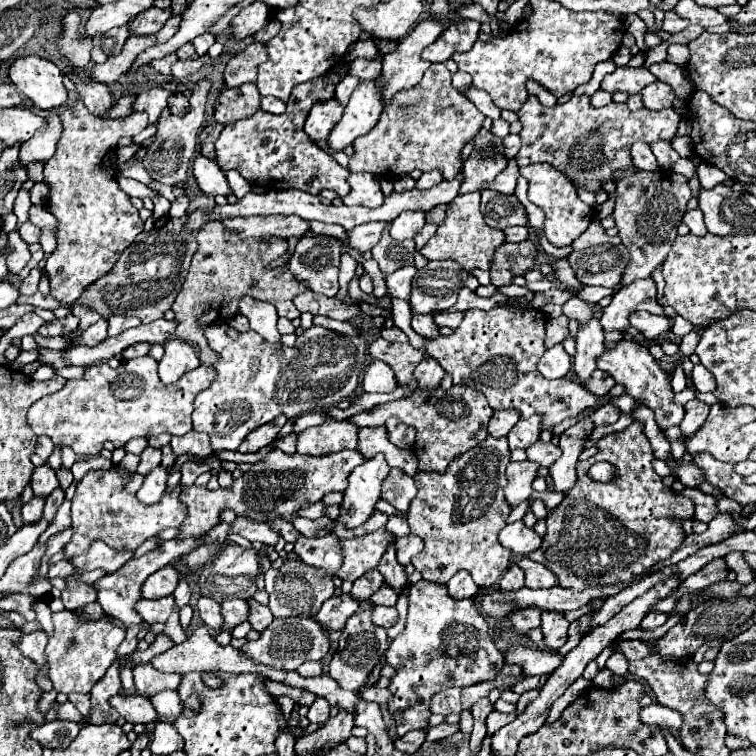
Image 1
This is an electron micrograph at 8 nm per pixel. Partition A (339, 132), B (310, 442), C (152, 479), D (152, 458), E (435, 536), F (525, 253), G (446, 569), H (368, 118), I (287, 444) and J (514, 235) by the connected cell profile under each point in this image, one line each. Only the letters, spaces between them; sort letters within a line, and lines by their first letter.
A H
B
C
D
E G
F
I
J

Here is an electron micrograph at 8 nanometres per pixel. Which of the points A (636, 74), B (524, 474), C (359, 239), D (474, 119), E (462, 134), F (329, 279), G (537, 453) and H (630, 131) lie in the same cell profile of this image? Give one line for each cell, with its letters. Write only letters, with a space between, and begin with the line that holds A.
A
B
C
D E
F
G
H

